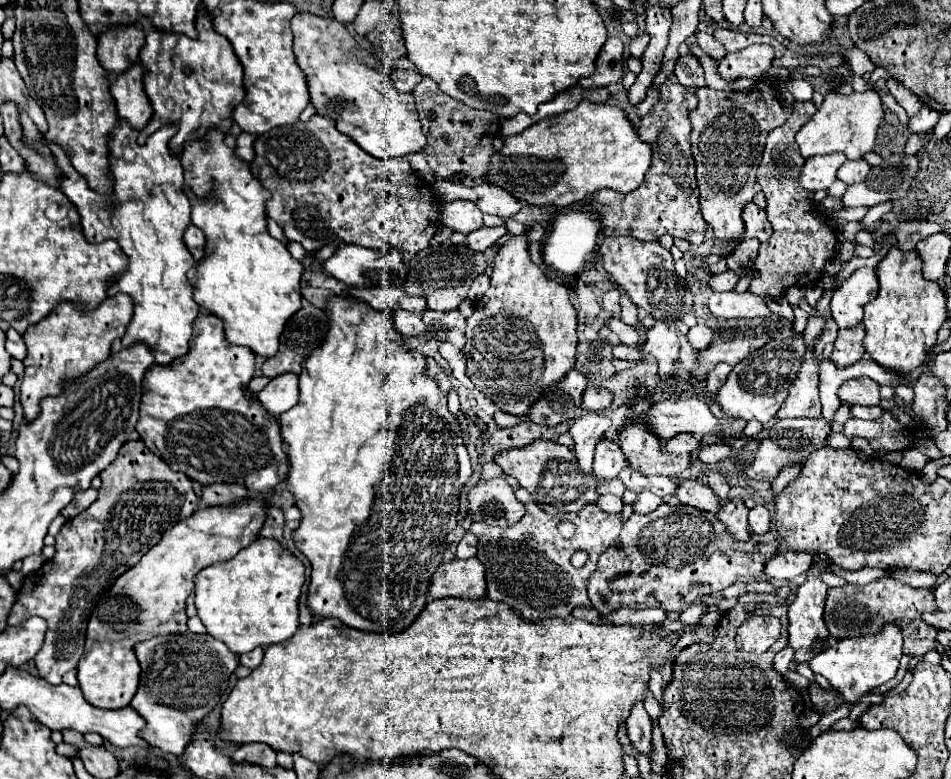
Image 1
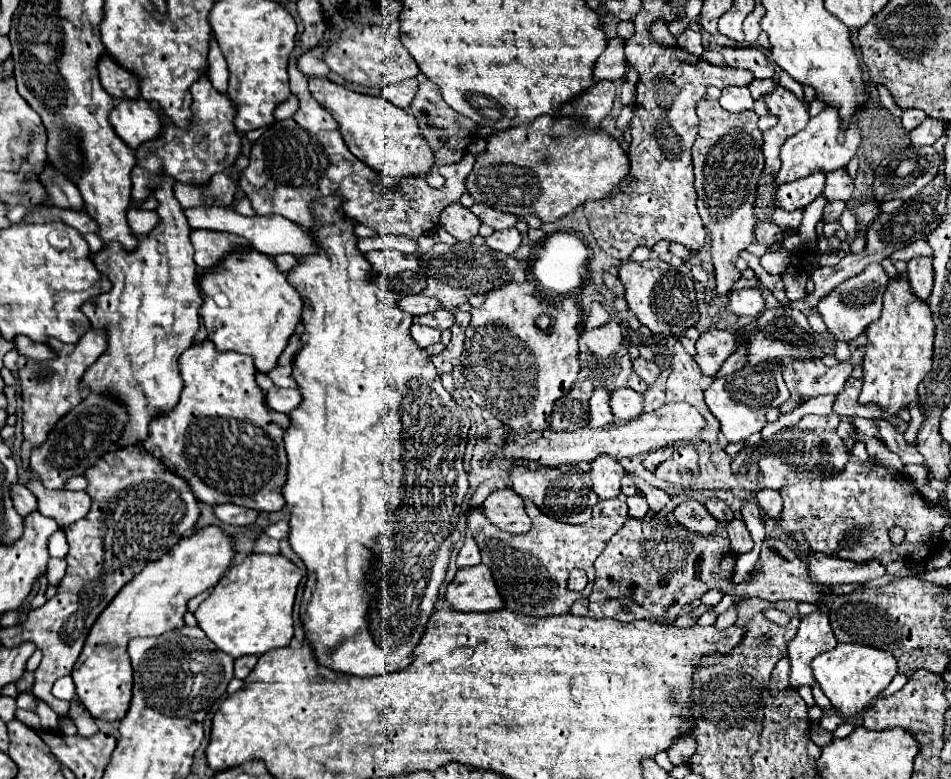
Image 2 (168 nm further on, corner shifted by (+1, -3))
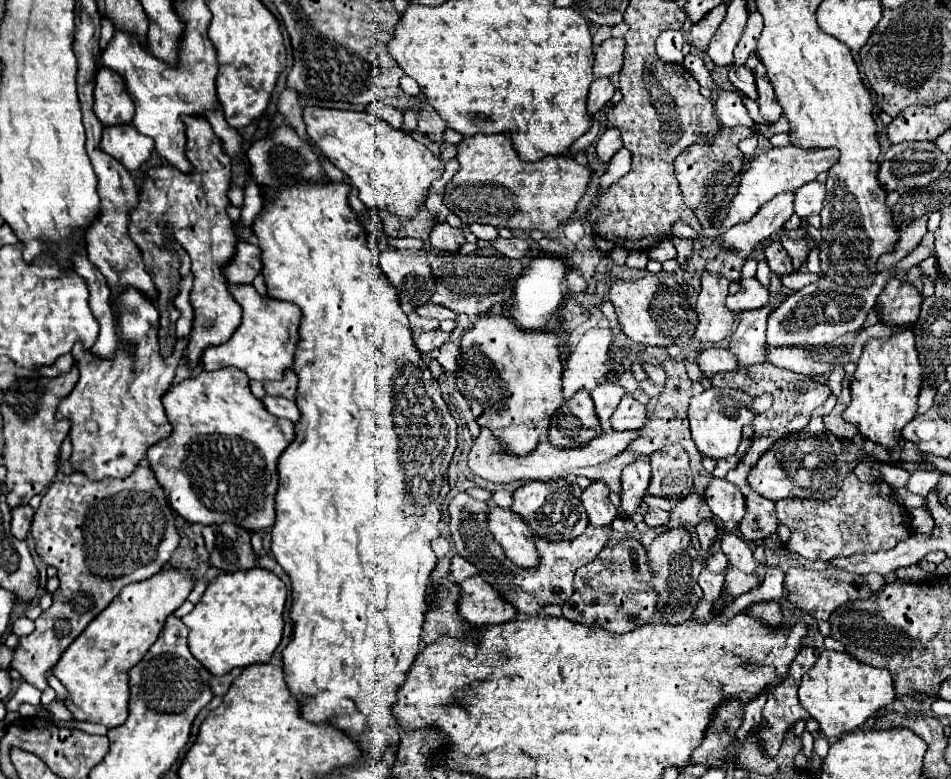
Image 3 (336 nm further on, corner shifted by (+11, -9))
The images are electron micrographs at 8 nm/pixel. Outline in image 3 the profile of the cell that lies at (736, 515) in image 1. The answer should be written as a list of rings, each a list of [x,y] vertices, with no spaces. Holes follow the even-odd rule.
[[[724,534],[722,536],[722,550],[734,568],[738,568],[746,574],[752,574],[758,568],[758,562],[756,562],[748,542],[738,538],[736,534]]]

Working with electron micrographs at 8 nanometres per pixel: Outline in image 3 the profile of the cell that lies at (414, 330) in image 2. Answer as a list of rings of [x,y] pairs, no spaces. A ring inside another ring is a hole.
[[[432,330],[432,332],[424,332],[424,334],[420,334],[418,340],[416,340],[416,346],[418,346],[418,350],[420,350],[422,354],[426,354],[426,352],[432,352],[432,350],[440,348],[442,344],[446,344],[448,338],[450,338],[448,332]]]

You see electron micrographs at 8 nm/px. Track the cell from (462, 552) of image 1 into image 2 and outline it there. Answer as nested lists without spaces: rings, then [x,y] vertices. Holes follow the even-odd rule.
[[[468,536],[464,540],[464,546],[458,552],[458,568],[462,568],[462,566],[474,566],[478,562],[480,562],[480,552],[478,552],[476,540],[472,536]]]

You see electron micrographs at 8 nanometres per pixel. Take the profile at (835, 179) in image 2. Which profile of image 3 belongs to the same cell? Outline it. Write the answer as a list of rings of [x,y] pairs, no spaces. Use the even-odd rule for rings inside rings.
[[[818,180],[810,182],[808,186],[802,186],[794,194],[794,212],[800,218],[808,218],[810,214],[820,214],[824,206],[824,196],[826,196],[826,188]]]

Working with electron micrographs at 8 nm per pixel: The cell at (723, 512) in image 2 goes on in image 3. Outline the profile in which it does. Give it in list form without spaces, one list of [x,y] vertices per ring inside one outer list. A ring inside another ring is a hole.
[[[700,522],[696,526],[696,536],[700,540],[700,546],[704,552],[710,552],[712,544],[714,544],[714,538],[716,538],[716,524],[714,522]]]

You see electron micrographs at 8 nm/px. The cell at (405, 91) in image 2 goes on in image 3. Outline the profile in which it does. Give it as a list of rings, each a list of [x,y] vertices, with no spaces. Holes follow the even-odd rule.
[[[372,104],[372,106],[366,108],[366,112],[372,114],[372,116],[376,116],[376,118],[380,118],[380,120],[384,120],[384,122],[388,122],[388,124],[390,124],[392,128],[396,128],[396,130],[402,128],[402,112],[398,112],[398,110],[392,108],[392,106]]]

